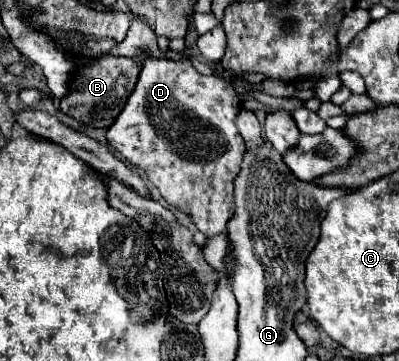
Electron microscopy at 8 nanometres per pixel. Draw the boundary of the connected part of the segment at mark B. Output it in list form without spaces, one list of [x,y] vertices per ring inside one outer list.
[[[140,49],[138,55],[134,55],[134,57],[102,55],[100,59],[92,61],[88,65],[82,65],[76,73],[76,79],[70,81],[68,93],[60,99],[60,109],[80,123],[108,129],[116,121],[118,113],[122,113],[128,97],[132,95],[132,91],[138,83],[138,75],[144,67],[144,61],[150,57],[152,55],[148,49]]]

